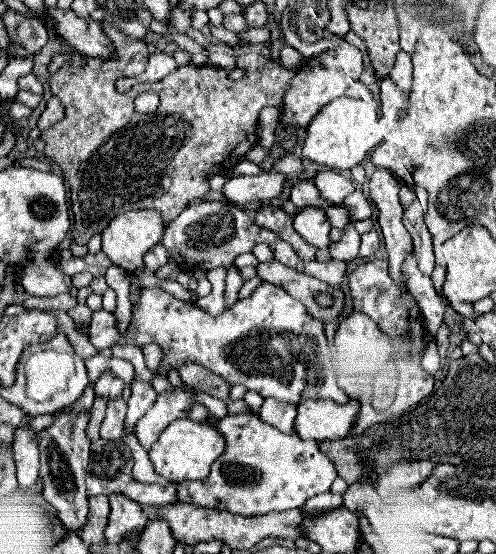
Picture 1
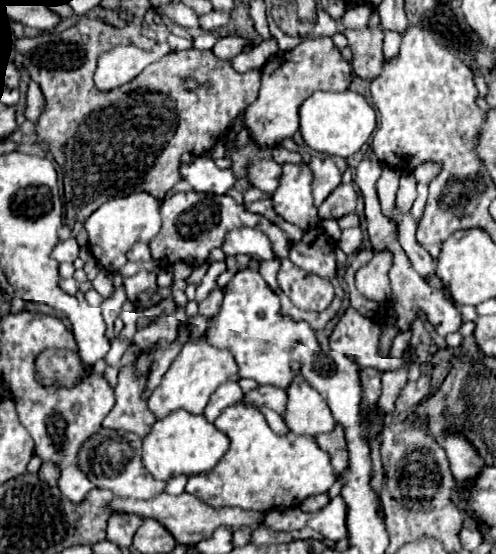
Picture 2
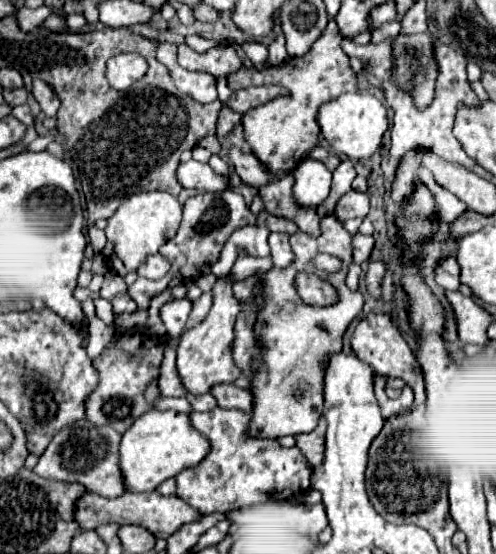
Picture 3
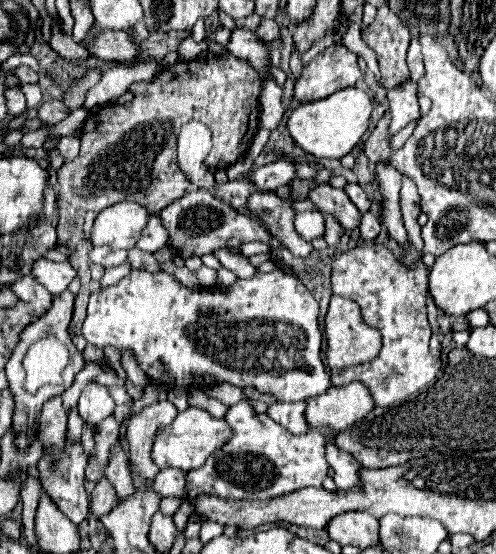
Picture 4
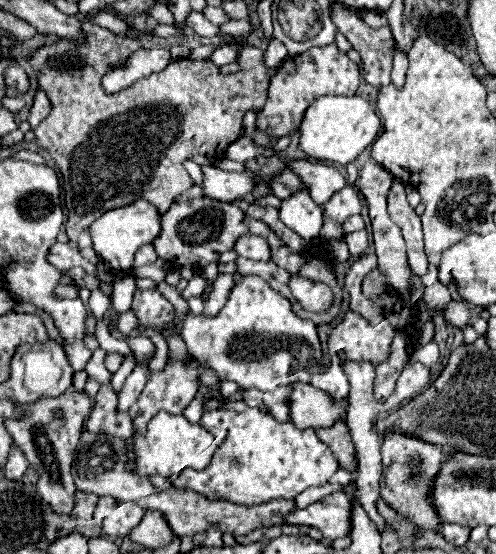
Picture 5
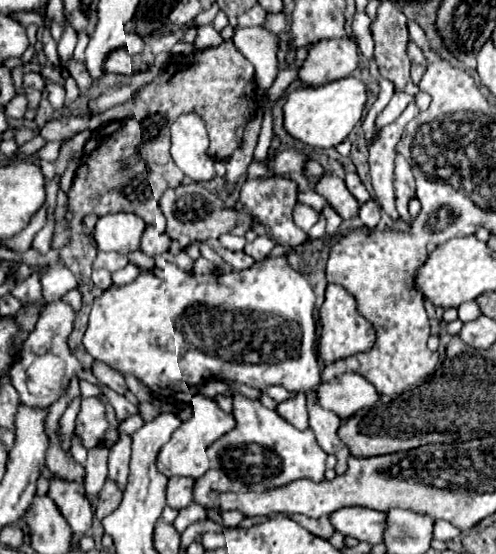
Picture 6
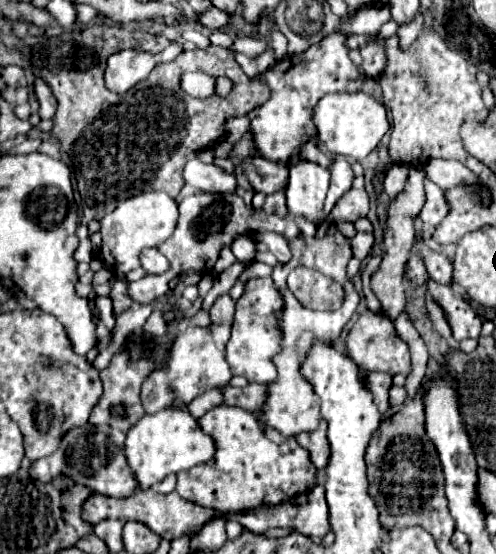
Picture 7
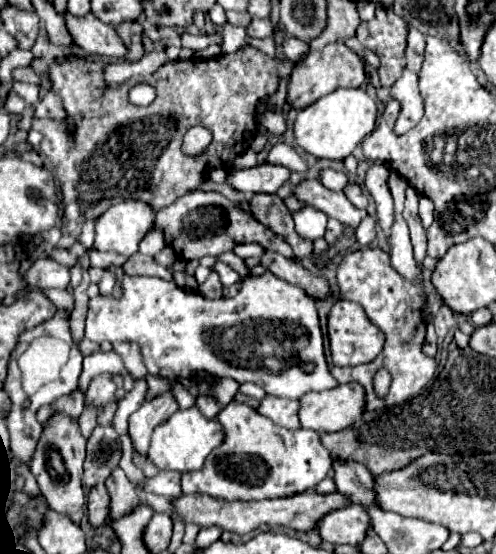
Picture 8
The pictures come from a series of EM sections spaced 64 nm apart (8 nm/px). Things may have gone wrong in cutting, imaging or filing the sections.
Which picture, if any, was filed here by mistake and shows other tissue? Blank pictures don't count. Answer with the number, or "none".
none

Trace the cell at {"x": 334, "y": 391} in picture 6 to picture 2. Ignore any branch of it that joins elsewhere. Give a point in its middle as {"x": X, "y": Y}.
{"x": 308, "y": 414}

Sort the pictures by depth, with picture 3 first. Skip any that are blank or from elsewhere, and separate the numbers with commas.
3, 7, 2, 5, 1, 8, 4, 6

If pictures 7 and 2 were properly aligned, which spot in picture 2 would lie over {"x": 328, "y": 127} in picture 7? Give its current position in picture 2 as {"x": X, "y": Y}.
{"x": 317, "y": 125}

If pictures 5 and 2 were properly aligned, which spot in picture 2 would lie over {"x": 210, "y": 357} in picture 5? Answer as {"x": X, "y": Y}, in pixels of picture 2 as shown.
{"x": 227, "y": 355}

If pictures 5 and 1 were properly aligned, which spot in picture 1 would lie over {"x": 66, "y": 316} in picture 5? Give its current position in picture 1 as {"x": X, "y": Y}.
{"x": 77, "y": 321}

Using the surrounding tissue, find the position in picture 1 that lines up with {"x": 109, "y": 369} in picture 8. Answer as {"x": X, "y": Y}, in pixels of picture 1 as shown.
{"x": 114, "y": 378}

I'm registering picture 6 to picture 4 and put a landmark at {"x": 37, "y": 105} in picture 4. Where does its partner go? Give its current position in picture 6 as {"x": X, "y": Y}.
{"x": 40, "y": 114}

